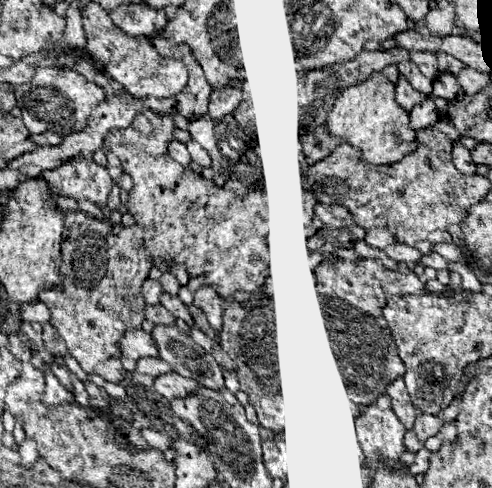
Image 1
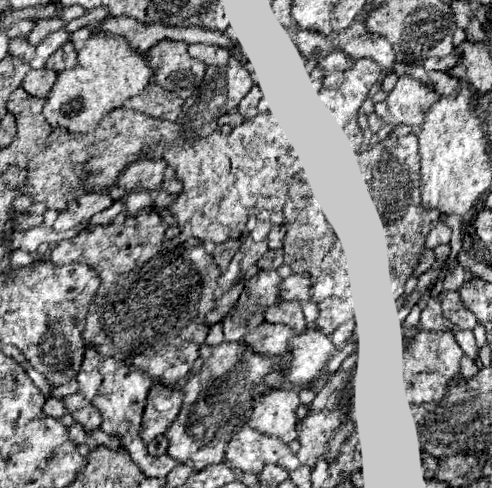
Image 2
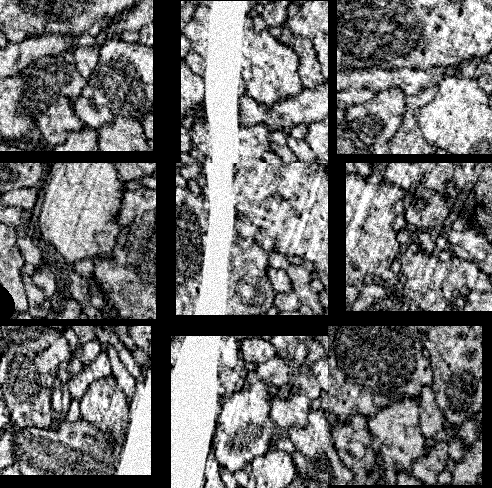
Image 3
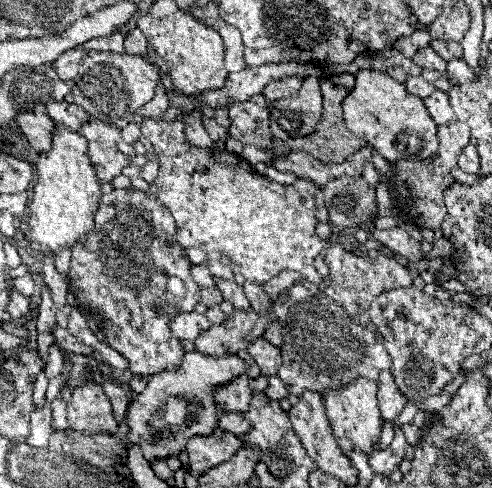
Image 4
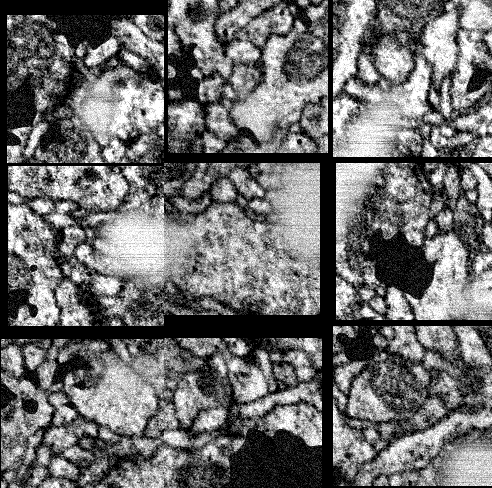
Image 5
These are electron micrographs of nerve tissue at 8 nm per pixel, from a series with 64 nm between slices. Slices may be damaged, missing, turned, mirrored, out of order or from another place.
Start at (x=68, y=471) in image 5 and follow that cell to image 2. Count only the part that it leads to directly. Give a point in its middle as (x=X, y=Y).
(x=22, y=29)

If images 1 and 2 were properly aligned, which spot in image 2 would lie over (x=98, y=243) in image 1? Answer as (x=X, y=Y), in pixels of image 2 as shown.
(x=381, y=171)

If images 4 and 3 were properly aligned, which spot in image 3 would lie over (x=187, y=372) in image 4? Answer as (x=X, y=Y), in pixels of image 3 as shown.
(x=254, y=396)

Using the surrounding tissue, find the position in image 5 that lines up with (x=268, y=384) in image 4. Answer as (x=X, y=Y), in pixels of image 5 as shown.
(x=216, y=96)

